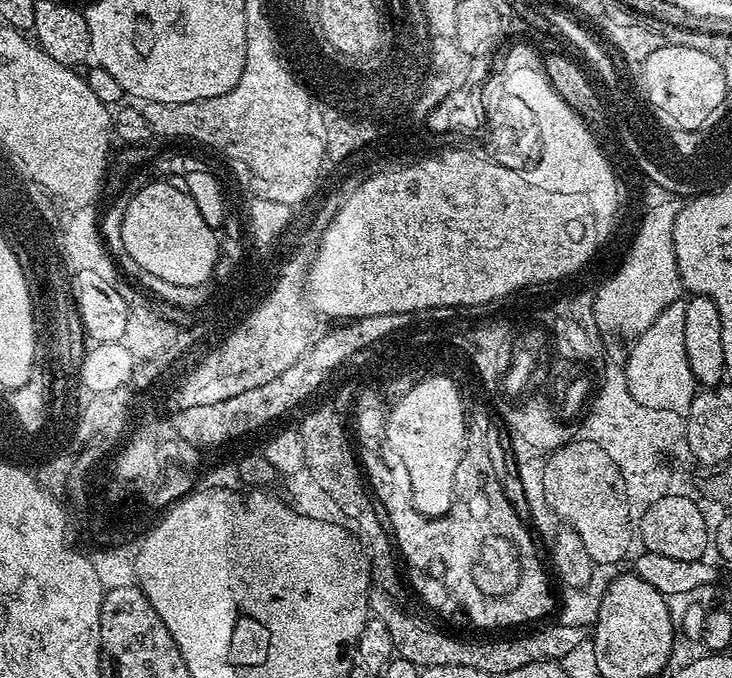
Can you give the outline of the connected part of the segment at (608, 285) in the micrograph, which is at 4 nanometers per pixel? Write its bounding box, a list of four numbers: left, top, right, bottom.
[593,204,682,338]

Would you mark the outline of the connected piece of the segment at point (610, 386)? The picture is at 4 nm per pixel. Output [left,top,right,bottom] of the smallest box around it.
[586,357,696,502]

